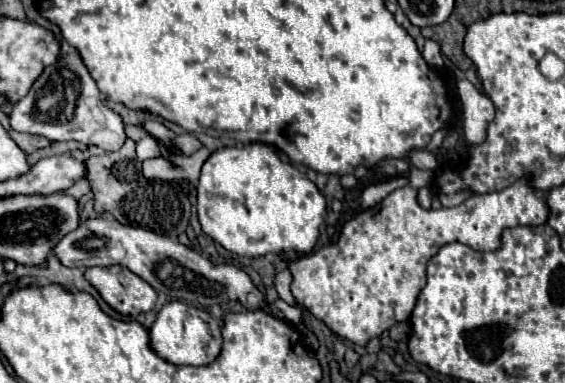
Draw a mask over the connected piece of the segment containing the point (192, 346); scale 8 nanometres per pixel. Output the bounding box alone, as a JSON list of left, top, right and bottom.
[149,301,223,365]

